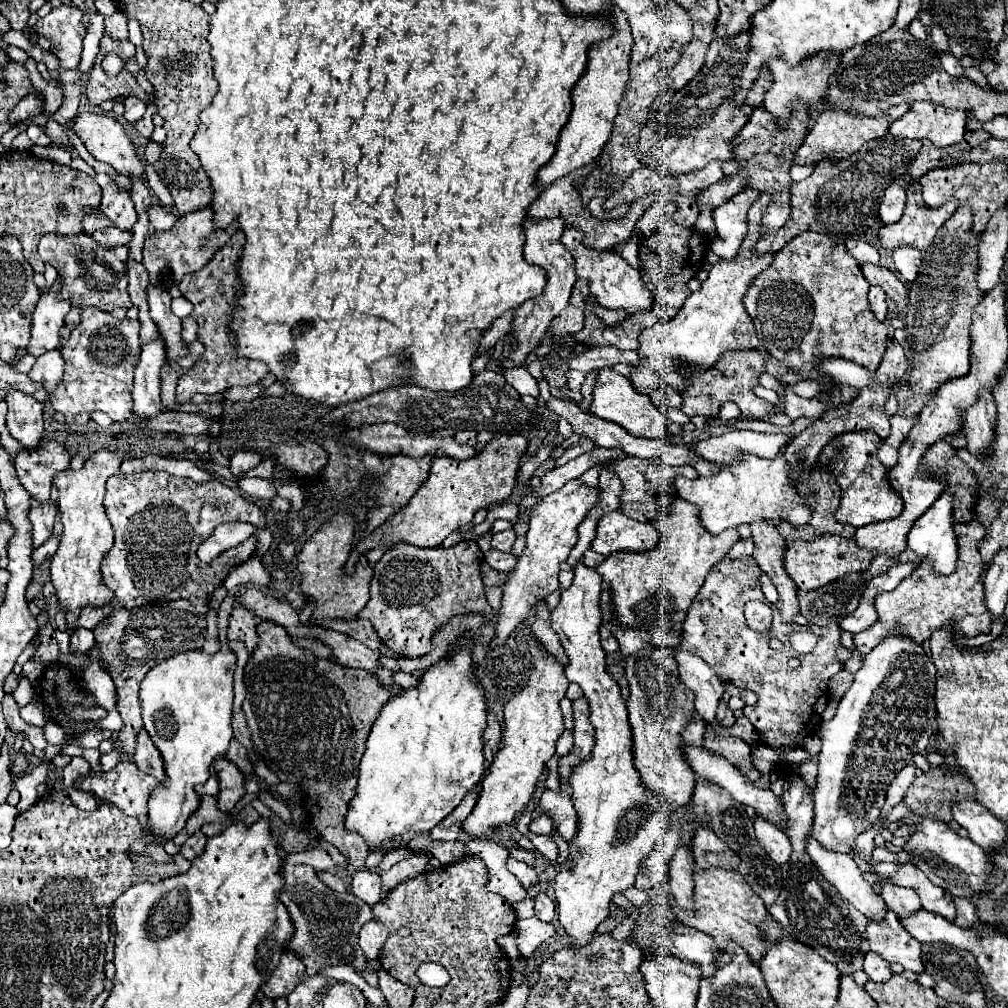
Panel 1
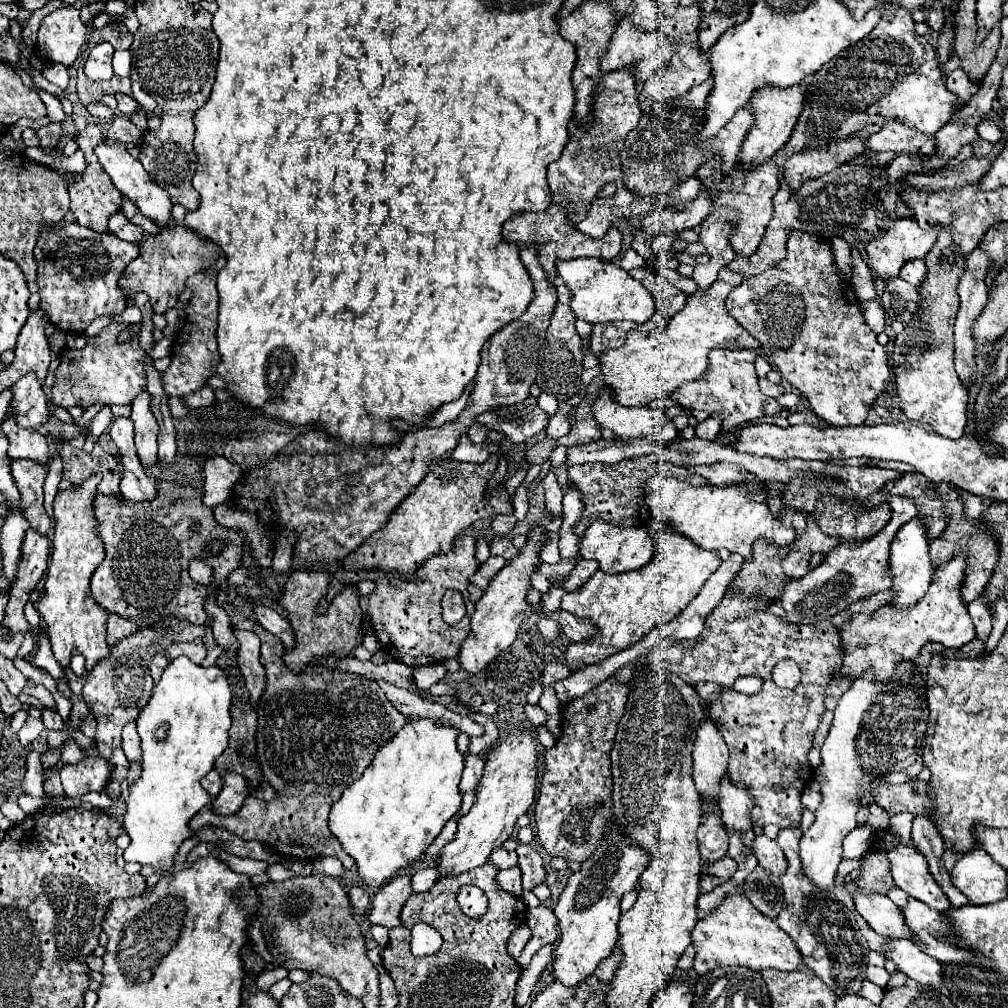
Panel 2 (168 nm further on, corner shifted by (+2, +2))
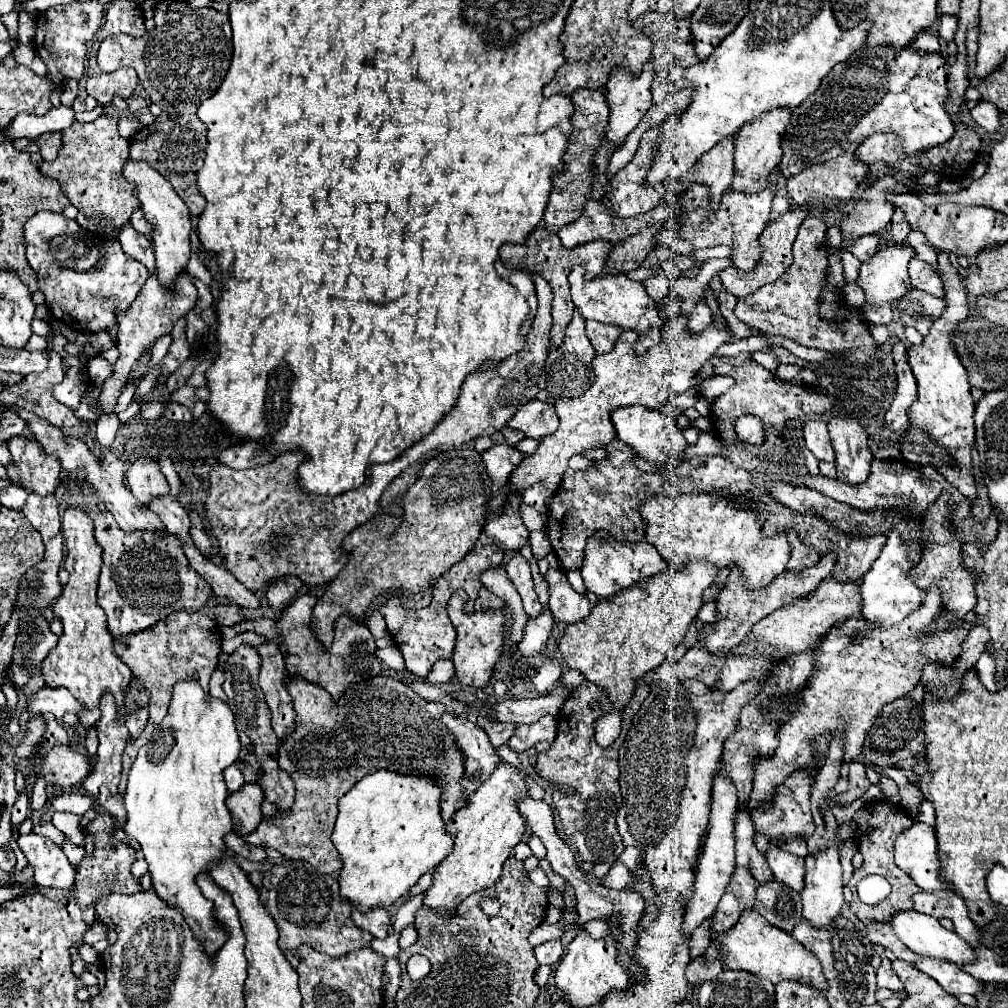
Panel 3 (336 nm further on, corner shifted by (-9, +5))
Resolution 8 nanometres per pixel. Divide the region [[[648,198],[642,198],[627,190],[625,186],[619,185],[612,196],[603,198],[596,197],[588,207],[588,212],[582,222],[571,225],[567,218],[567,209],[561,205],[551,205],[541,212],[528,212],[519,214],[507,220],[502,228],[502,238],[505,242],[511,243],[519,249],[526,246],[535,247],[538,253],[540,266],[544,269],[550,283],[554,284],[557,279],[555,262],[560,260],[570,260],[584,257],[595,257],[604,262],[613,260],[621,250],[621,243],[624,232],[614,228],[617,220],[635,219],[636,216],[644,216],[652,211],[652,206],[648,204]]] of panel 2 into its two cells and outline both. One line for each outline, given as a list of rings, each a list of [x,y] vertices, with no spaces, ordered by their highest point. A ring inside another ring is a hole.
[[[619,185],[612,196],[596,197],[588,207],[588,212],[582,222],[575,224],[575,229],[589,238],[602,238],[617,220],[635,219],[652,211],[648,198],[642,198]]]
[[[551,205],[541,212],[519,214],[507,220],[502,228],[502,238],[505,242],[511,243],[519,249],[524,249],[526,246],[535,247],[540,266],[542,266],[545,276],[552,284],[558,278],[555,262],[584,257],[595,257],[604,262],[609,262],[619,255],[623,234],[624,232],[613,227],[602,238],[589,238],[585,234],[577,232],[575,225],[571,225],[567,218],[567,209],[564,209],[561,205]]]

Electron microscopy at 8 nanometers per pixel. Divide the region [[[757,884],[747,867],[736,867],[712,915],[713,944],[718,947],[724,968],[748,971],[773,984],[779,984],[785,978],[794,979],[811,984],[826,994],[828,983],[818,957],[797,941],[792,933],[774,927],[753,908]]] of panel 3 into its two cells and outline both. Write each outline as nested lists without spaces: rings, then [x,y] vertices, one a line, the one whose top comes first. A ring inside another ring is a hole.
[[[747,867],[735,868],[712,915],[712,936],[735,926],[743,911],[753,908],[757,884]]]
[[[754,908],[743,911],[735,926],[714,935],[713,944],[718,947],[724,968],[748,971],[773,984],[779,984],[785,978],[794,979],[811,984],[826,994],[828,983],[818,957],[797,941],[792,933],[774,927]]]

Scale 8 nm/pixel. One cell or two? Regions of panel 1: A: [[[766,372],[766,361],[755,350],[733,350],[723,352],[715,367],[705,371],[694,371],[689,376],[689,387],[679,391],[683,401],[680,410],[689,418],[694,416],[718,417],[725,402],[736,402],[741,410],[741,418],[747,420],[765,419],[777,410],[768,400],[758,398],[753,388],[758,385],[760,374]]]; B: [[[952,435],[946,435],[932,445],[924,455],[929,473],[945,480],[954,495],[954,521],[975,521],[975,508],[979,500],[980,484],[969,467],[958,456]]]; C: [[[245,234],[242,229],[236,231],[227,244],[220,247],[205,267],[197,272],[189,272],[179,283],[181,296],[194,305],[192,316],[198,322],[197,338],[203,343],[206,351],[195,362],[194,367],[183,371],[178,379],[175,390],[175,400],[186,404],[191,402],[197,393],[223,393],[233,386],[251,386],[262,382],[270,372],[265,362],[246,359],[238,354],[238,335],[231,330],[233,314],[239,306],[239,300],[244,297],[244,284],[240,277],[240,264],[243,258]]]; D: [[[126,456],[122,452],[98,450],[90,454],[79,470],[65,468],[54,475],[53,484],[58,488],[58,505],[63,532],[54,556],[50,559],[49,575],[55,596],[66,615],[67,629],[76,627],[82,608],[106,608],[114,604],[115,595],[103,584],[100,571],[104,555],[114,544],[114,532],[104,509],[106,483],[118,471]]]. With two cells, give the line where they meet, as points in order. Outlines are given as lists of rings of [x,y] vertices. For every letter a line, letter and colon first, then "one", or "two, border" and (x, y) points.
A: one
B: one
C: one
D: one

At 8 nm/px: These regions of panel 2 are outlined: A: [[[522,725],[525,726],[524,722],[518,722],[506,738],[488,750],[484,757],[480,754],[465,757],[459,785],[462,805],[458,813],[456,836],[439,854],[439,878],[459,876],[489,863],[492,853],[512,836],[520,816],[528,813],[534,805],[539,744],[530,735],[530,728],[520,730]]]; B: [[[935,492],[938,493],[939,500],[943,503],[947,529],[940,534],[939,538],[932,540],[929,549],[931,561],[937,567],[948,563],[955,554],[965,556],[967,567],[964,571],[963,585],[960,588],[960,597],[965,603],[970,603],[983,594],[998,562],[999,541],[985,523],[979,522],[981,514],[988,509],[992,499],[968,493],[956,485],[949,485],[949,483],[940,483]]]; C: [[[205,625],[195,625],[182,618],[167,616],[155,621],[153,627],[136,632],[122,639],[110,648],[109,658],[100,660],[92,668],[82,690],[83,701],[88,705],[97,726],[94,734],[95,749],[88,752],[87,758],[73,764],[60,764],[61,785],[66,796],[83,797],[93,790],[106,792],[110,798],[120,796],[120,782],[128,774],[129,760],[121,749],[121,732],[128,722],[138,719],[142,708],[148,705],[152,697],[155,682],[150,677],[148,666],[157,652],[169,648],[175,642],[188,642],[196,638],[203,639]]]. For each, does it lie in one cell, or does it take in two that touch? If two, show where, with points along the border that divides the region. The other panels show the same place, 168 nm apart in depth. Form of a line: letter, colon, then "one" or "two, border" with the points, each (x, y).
A: two, border (484, 756), (485, 762), (478, 785), (475, 788), (473, 802), (465, 813), (458, 816)
B: two, border (952, 486), (963, 505), (963, 515), (969, 520), (978, 519)
C: two, border (93, 751), (103, 757), (112, 767), (113, 772), (108, 783), (103, 788), (104, 790)

